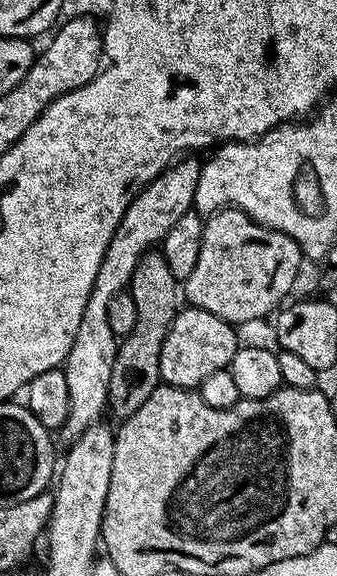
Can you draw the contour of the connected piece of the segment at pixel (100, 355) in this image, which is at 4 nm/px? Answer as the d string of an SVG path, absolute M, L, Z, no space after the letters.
M184 157L167 167L154 181L150 181L134 197L134 201L124 210L122 221L118 221L118 229L114 237L110 237L110 245L106 245L106 253L102 257L102 265L98 265L98 277L94 277L94 285L90 289L90 297L86 301L86 313L82 313L82 325L78 325L78 333L74 336L74 345L68 358L62 364L66 373L66 385L70 385L70 413L66 417L58 435L65 441L79 437L88 427L101 422L108 406L108 386L110 385L110 369L114 369L114 357L118 336L110 329L110 301L127 288L134 273L134 265L142 256L157 245L163 244L166 233L194 207L194 189L198 189L201 160L196 157Z

